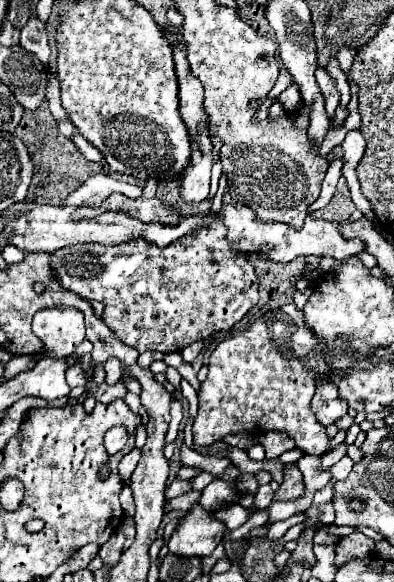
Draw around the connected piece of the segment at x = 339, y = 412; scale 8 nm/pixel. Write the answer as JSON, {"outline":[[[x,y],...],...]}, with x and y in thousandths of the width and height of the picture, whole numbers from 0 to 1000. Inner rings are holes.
{"outline":[[[817,655],[802,668],[797,686],[792,686],[792,706],[802,710],[812,727],[838,730],[878,713],[883,696],[873,686],[858,682],[858,668],[843,658]]]}

